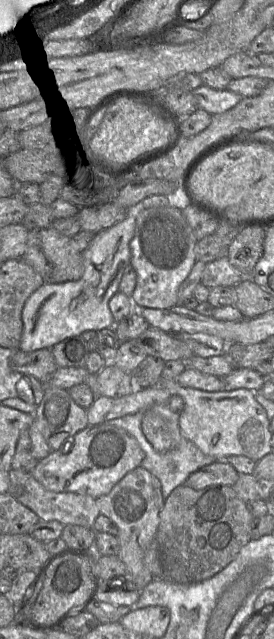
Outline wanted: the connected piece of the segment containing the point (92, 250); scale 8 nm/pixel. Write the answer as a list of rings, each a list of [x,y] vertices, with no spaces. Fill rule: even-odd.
[[[128,208],[124,219],[94,233],[82,253],[83,274],[79,279],[44,283],[30,295],[22,310],[23,332],[18,349],[50,349],[67,338],[80,336],[84,331],[100,331],[115,326],[109,301],[118,292],[123,274],[132,268],[130,241],[135,232],[138,212],[142,210],[145,209]]]

